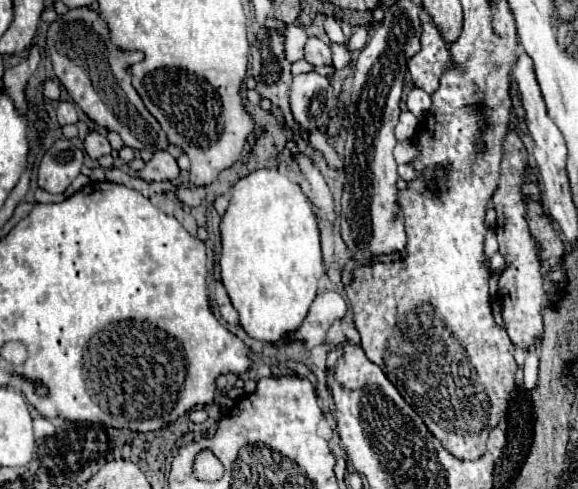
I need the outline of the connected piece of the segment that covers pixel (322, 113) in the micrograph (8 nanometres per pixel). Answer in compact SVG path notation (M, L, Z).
M316 71L300 73L294 77L290 105L294 119L308 129L322 129L330 119L330 111L336 107L336 93L328 77L318 75Z

